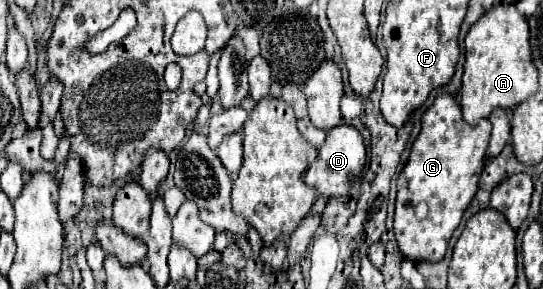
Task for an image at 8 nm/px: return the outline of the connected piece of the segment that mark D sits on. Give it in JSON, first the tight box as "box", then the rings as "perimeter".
{"box":[306,122,366,200],"perimeter":[[[342,122],[338,128],[334,128],[334,132],[326,134],[326,142],[318,150],[316,162],[306,172],[306,184],[312,186],[316,190],[316,194],[324,196],[326,200],[346,196],[346,194],[350,194],[354,180],[362,174],[364,162],[366,162],[366,148],[364,148],[364,140],[362,140],[360,132],[354,130],[350,124]]]}

